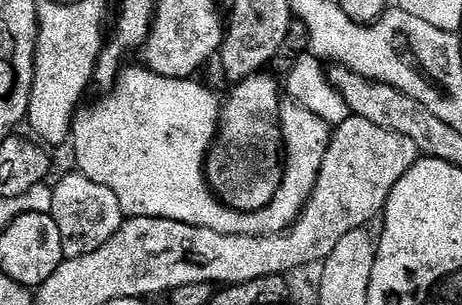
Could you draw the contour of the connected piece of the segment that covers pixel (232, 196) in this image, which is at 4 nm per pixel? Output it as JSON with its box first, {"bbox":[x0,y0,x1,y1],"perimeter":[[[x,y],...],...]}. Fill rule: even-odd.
{"bbox":[206,75,282,213],"perimeter":[[[255,75],[231,86],[228,98],[223,98],[220,119],[216,127],[216,137],[208,148],[206,176],[208,187],[224,205],[237,209],[240,213],[257,213],[268,205],[276,193],[282,176],[282,138],[280,136],[280,85],[275,76]]]}

